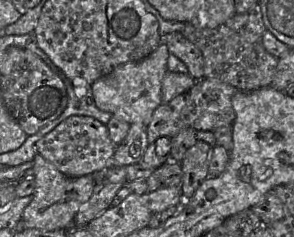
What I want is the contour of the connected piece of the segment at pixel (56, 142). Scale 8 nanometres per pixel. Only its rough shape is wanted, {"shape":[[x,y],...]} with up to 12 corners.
{"shape":[[66,118],[35,146],[69,177],[108,168],[105,124]]}

